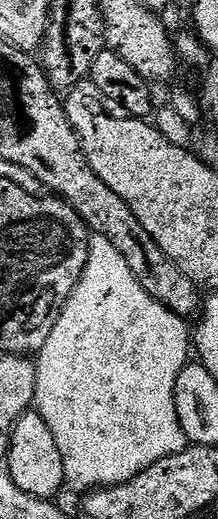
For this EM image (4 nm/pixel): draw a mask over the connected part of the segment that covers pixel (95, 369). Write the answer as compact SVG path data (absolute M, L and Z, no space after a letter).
M93 234L88 241L88 260L84 266L82 277L76 288L70 293L66 305L60 310L58 321L54 329L50 329L50 337L46 337L46 345L38 352L36 364L36 398L35 410L50 427L50 433L54 433L54 441L58 445L58 453L62 453L62 469L64 470L64 482L67 490L87 493L96 488L118 486L128 482L131 478L138 477L143 470L149 469L155 462L163 458L182 453L189 446L188 439L184 436L182 425L178 421L176 412L176 382L184 367L189 366L188 351L190 355L190 327L183 318L164 307L155 300L134 277L130 265L126 265L126 257L114 249L114 245L106 237Z

